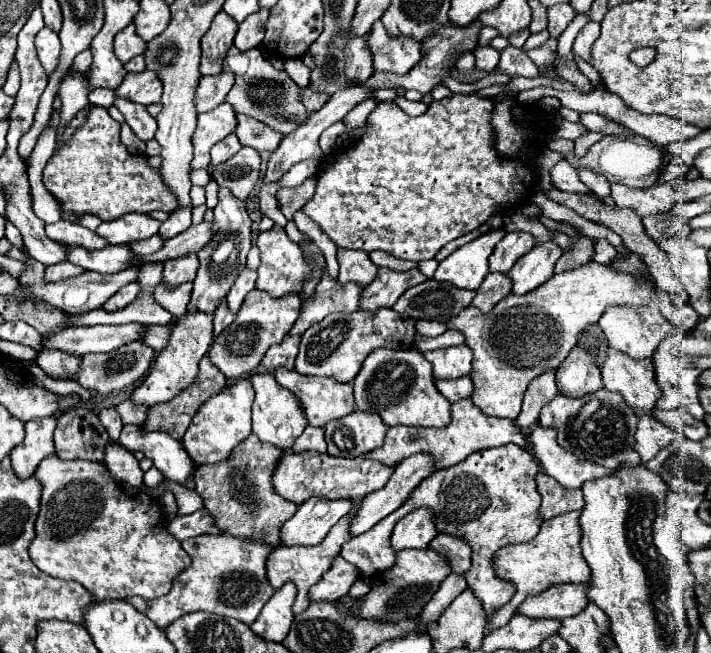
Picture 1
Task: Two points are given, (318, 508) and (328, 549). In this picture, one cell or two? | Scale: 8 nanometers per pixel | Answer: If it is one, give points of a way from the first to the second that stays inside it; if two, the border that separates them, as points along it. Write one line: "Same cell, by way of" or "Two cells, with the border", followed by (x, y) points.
Two cells, with the border (283, 546), (312, 546), (321, 543), (330, 532), (330, 529), (340, 519), (346, 518), (346, 515), (353, 511), (355, 500)

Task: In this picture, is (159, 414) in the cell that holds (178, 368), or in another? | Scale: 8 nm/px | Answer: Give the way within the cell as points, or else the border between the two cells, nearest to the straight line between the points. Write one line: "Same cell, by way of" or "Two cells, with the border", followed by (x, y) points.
Two cells, with the border (149, 406), (170, 401), (180, 391), (183, 391), (183, 388), (189, 387), (194, 382), (195, 376), (198, 375), (200, 361), (207, 354)

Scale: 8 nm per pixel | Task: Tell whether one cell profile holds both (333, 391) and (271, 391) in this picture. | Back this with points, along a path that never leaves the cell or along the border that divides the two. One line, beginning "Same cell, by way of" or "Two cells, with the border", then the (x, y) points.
Two cells, with the border (273, 372), (276, 381), (290, 391), (291, 394), (294, 394), (295, 398), (299, 401), (299, 406), (302, 406), (302, 411), (306, 416), (308, 425)

